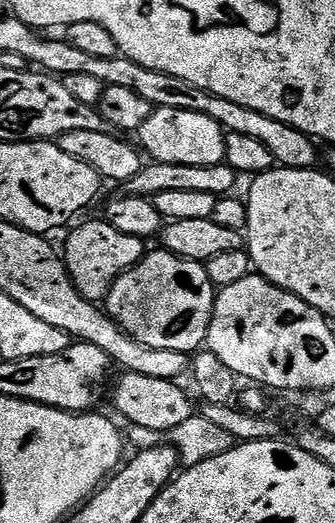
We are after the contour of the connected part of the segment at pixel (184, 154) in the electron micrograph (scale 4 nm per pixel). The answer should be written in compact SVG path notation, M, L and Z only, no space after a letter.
M157 108L150 114L150 118L146 118L146 126L140 128L138 144L147 155L148 152L152 155L149 157L157 164L218 166L224 163L226 133L222 125L214 122L214 118L206 118L206 114Z

